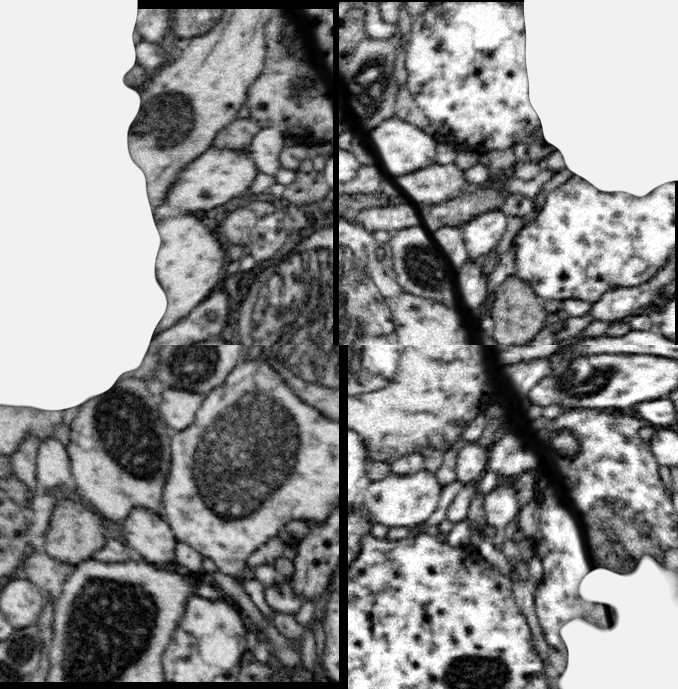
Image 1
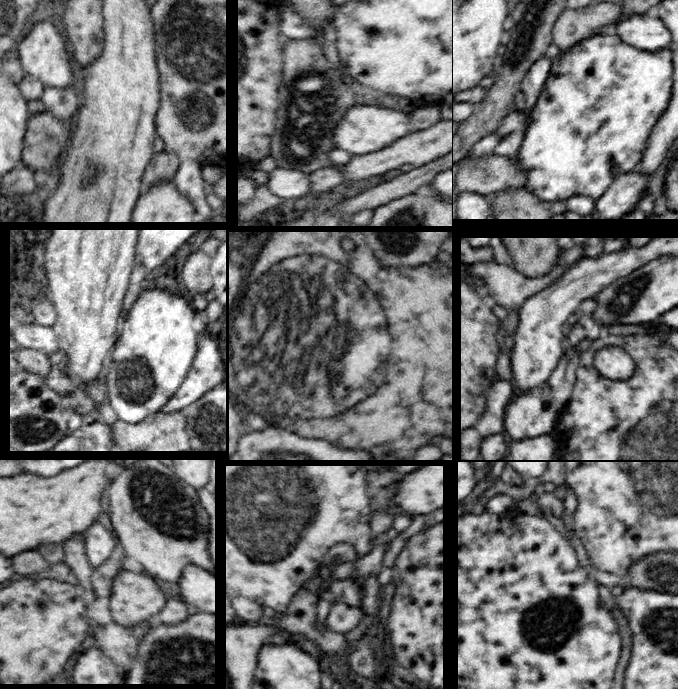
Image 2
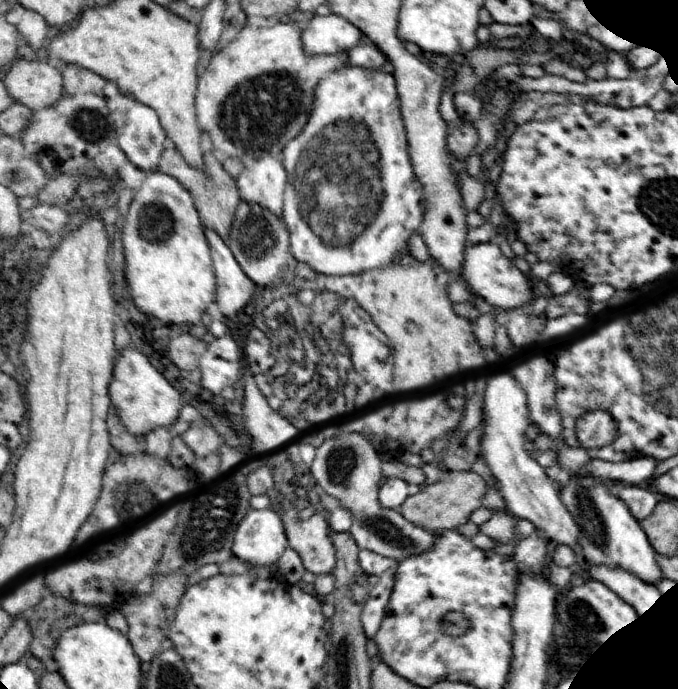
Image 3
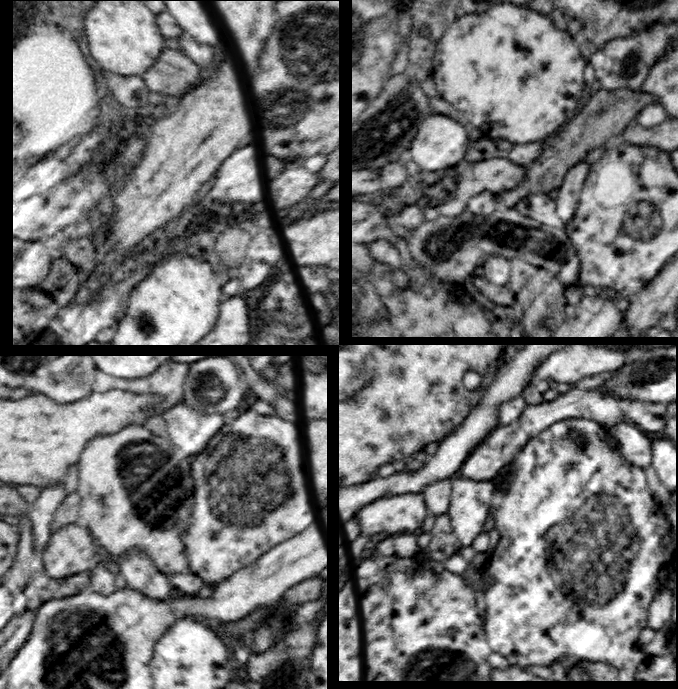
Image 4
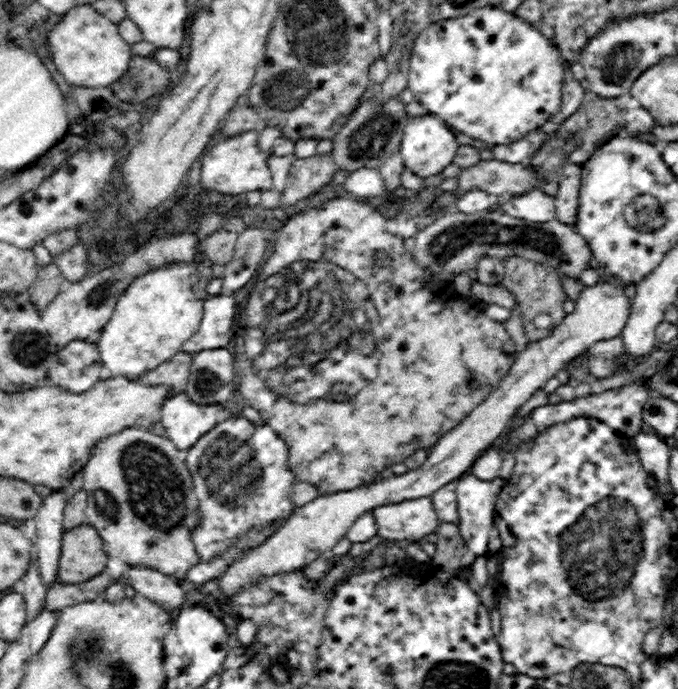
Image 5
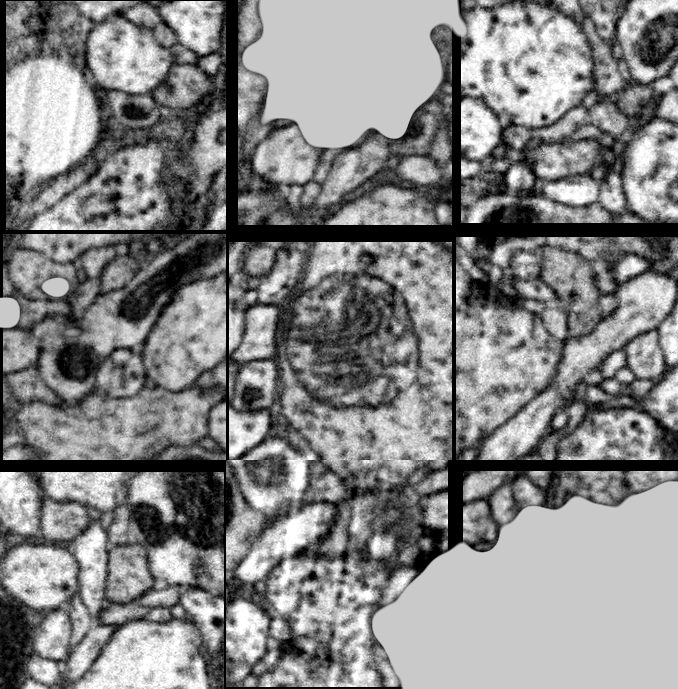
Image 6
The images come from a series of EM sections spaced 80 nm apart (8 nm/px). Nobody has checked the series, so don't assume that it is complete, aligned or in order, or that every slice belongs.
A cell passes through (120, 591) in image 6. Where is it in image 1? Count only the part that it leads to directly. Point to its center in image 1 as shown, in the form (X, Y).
(76, 531)

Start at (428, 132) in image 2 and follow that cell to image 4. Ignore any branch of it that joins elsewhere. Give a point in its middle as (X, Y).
(499, 176)

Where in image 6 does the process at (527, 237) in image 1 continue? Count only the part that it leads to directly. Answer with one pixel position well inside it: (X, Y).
(668, 181)

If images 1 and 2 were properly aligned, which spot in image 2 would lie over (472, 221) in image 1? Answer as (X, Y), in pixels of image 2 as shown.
(459, 155)

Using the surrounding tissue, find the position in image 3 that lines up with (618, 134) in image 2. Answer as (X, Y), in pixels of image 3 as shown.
(484, 607)

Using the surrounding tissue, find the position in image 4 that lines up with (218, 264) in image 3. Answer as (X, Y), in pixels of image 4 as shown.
(206, 335)

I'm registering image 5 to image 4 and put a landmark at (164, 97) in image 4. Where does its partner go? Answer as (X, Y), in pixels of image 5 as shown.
(128, 101)

